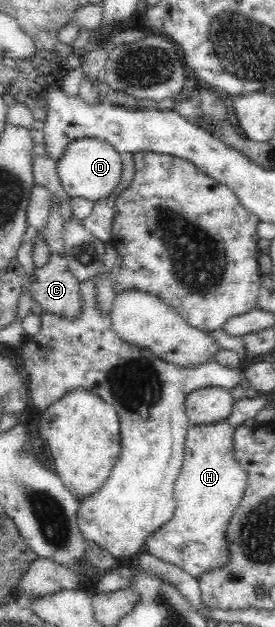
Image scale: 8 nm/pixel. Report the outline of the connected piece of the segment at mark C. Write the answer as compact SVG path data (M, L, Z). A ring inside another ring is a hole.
M51 254L50 259L42 267L36 267L30 286L32 299L42 306L43 312L61 314L64 318L74 318L82 310L79 281L68 270L68 264L63 255Z

